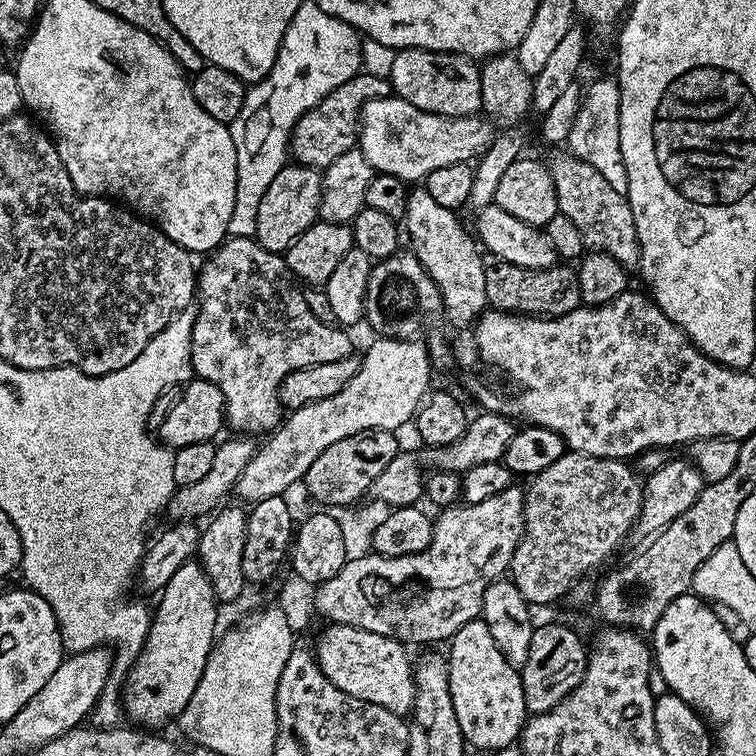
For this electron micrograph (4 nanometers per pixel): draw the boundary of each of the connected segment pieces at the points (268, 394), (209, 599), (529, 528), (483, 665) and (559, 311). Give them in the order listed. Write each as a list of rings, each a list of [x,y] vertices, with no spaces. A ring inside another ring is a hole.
[[[233,236],[225,239],[224,243],[207,257],[208,260],[198,268],[198,307],[195,309],[196,321],[192,327],[192,371],[199,379],[210,382],[222,390],[224,399],[224,415],[227,427],[236,434],[257,434],[256,432],[271,433],[282,423],[282,405],[280,402],[280,384],[294,370],[309,368],[322,362],[338,362],[342,358],[353,355],[352,340],[347,336],[343,327],[327,324],[314,314],[310,314],[310,306],[306,306],[306,298],[301,285],[294,279],[292,272],[286,266],[283,255],[271,252],[262,247],[256,239],[250,236]]]
[[[189,562],[178,566],[178,570],[174,570],[174,575],[170,577],[170,582],[166,582],[166,586],[160,589],[158,593],[158,599],[156,608],[154,604],[154,611],[151,613],[152,625],[148,627],[148,637],[146,642],[142,646],[142,650],[136,655],[136,663],[133,664],[132,669],[129,670],[126,677],[126,691],[122,696],[122,708],[128,716],[140,726],[152,726],[148,724],[164,724],[167,720],[175,721],[179,717],[180,713],[187,708],[188,703],[192,700],[193,694],[198,690],[198,682],[202,678],[204,673],[204,667],[208,661],[208,655],[212,653],[214,647],[214,641],[217,639],[218,631],[216,632],[216,607],[218,607],[218,601],[216,599],[216,591],[212,585],[211,578],[206,574],[206,570],[201,566],[199,562]]]
[[[565,451],[562,458],[558,458],[558,462],[553,462],[550,466],[546,466],[546,470],[542,470],[537,476],[531,477],[530,483],[527,485],[524,493],[524,533],[518,542],[518,546],[512,555],[512,563],[510,565],[510,579],[516,584],[518,590],[525,597],[529,605],[535,604],[552,604],[555,600],[563,601],[568,595],[568,591],[579,582],[585,579],[586,574],[591,568],[596,568],[636,527],[636,521],[640,518],[640,507],[642,506],[642,494],[644,489],[641,481],[636,481],[637,473],[628,469],[629,465],[623,460],[611,460],[610,458],[598,458],[597,456],[587,456],[581,452]]]
[[[477,618],[466,622],[462,630],[452,635],[446,648],[448,673],[450,674],[450,698],[454,698],[454,714],[458,714],[458,724],[465,741],[487,754],[500,748],[511,748],[519,741],[530,713],[522,690],[518,668],[503,656],[484,619]]]
[[[484,256],[486,298],[493,309],[537,318],[561,316],[581,307],[580,277],[572,266],[526,270],[497,256]]]

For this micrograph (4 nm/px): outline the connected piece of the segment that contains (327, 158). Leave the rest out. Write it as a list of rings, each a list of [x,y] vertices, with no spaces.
[[[361,71],[350,82],[342,82],[318,106],[306,110],[302,118],[292,131],[292,137],[288,143],[288,151],[291,159],[302,166],[311,168],[328,168],[341,154],[346,154],[346,150],[357,147],[360,138],[360,115],[366,106],[375,96],[387,96],[390,92],[390,85],[387,80],[374,78],[374,74]]]

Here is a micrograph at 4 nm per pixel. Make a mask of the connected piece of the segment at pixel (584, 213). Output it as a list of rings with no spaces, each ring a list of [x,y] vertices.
[[[574,155],[556,156],[549,159],[547,165],[552,171],[554,190],[558,194],[559,215],[570,218],[570,222],[578,226],[585,249],[604,252],[625,270],[635,269],[640,263],[640,243],[634,226],[634,210],[630,210],[627,195],[614,190],[594,166]]]

